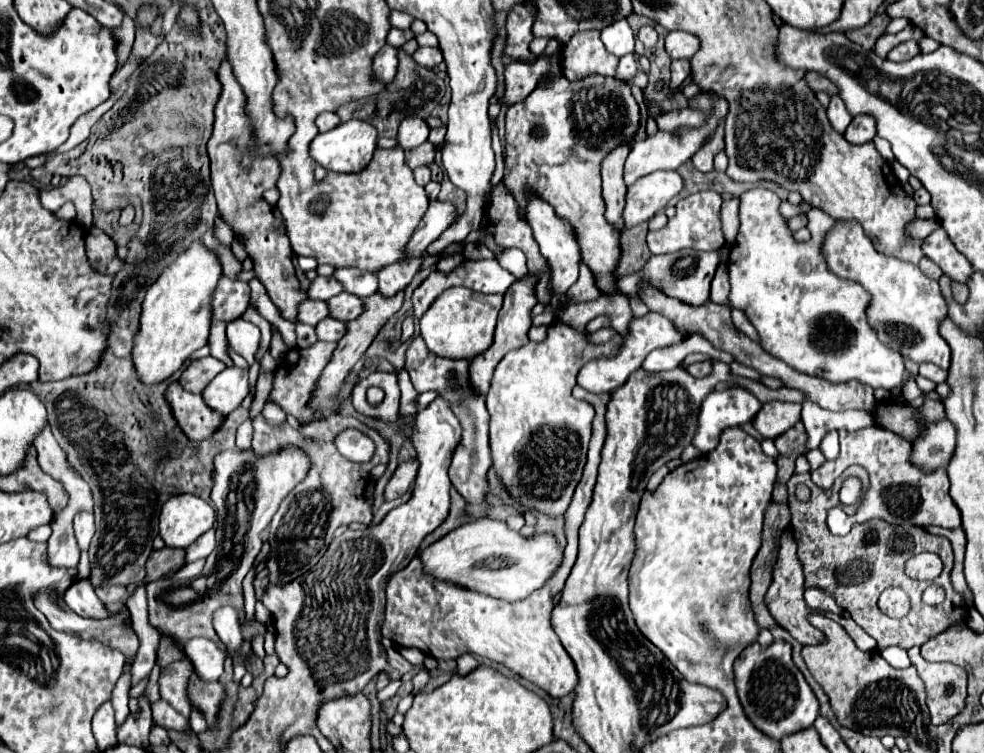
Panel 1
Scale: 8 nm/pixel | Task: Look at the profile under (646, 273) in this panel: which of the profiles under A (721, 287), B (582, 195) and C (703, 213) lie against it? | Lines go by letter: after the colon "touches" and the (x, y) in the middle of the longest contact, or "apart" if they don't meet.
A: touches (712, 280)
B: touches (618, 286)
C: touches (689, 248)

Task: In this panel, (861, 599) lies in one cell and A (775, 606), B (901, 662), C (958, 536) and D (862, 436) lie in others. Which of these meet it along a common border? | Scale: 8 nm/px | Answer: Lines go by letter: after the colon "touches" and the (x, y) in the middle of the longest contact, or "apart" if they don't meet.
A: touches (799, 560)
B: touches (894, 645)
C: touches (938, 535)
D: touches (841, 474)

